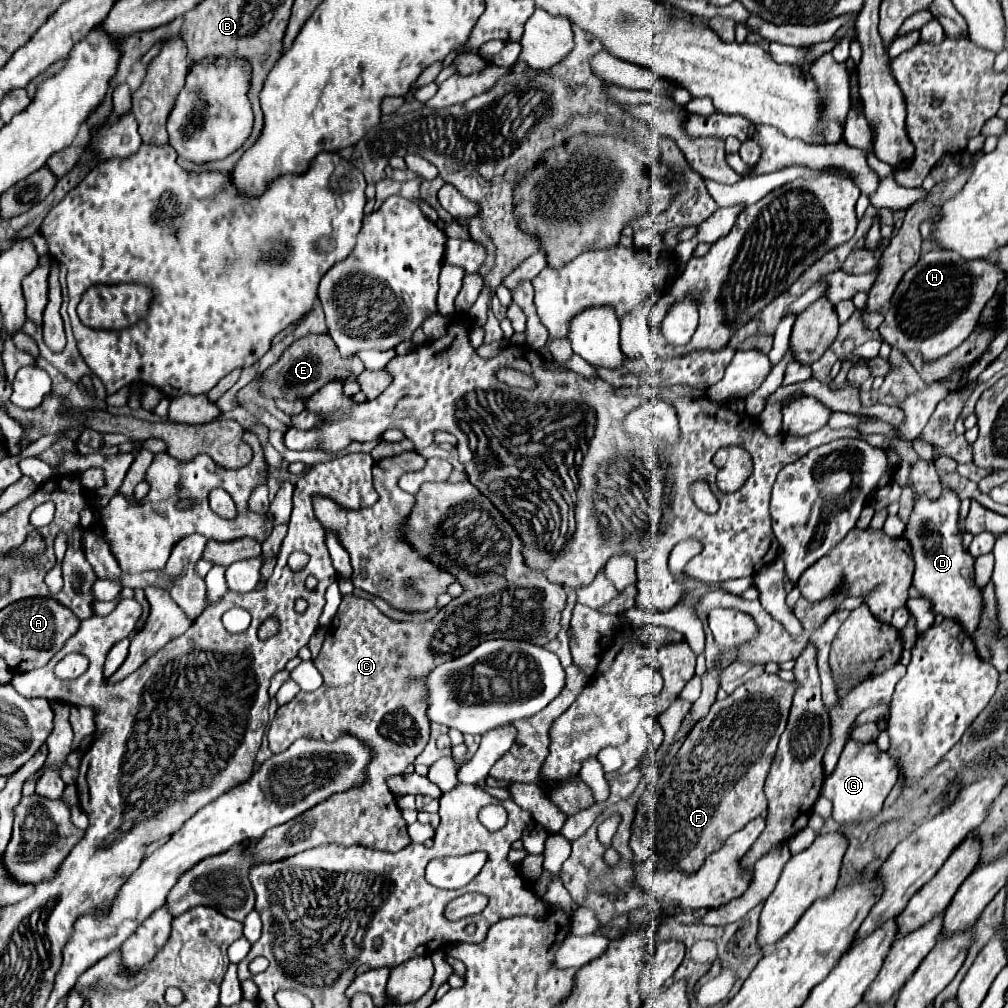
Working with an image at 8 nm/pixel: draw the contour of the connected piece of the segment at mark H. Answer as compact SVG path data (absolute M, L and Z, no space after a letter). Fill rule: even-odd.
M942 249L926 251L898 283L884 323L878 327L884 343L900 353L918 351L926 363L948 355L978 325L984 305L994 297L1004 271L992 261L966 261Z

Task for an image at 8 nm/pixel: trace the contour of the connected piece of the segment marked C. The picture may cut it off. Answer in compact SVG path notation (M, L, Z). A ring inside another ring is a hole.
M470 481L462 483L426 483L416 495L416 507L408 519L406 539L424 555L428 555L434 563L442 565L450 573L458 577L464 585L464 593L440 609L426 623L400 623L392 621L378 611L378 607L370 599L348 595L342 599L336 617L332 619L320 655L314 659L314 665L324 677L320 689L312 693L298 693L290 703L278 707L276 717L268 729L268 741L272 753L280 753L288 749L300 737L314 737L326 743L336 741L344 735L354 735L362 743L366 743L372 751L372 761L366 767L366 781L360 787L334 793L326 801L318 803L314 809L294 817L286 825L278 825L278 829L270 829L266 837L254 843L248 853L234 847L226 853L206 857L190 873L184 873L174 889L170 889L170 897L166 897L166 909L170 909L172 917L188 911L196 905L208 905L218 909L222 915L244 921L244 917L254 909L254 893L248 885L248 867L256 861L280 861L292 857L304 849L318 847L324 843L340 843L352 845L360 843L366 847L374 847L380 851L400 851L410 843L406 821L398 809L394 795L390 793L386 781L402 773L408 765L414 763L416 755L426 747L430 735L430 721L426 717L424 703L424 687L422 685L406 685L408 677L424 677L436 665L460 657L480 645L486 639L522 639L532 641L536 645L546 645L560 631L560 613L566 605L566 591L562 585L554 585L542 569L530 569L524 557L524 545L518 537L518 531L494 509L492 501L478 493L478 489Z

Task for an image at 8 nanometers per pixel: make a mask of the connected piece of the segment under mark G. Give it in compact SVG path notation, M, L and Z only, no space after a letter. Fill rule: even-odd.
M850 739L844 745L844 751L840 755L840 761L834 769L834 773L824 781L822 795L832 801L834 811L832 819L840 825L852 825L870 821L874 815L880 813L884 799L892 791L898 779L898 769L894 761L876 747L876 743L858 743Z

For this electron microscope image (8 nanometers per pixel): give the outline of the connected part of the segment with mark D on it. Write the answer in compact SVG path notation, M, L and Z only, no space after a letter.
M942 485L942 495L934 501L926 495L914 493L912 513L902 537L910 541L916 563L912 587L930 601L934 615L954 619L966 629L966 633L974 635L984 613L984 591L974 581L974 557L964 549L958 515L960 499L954 489Z

